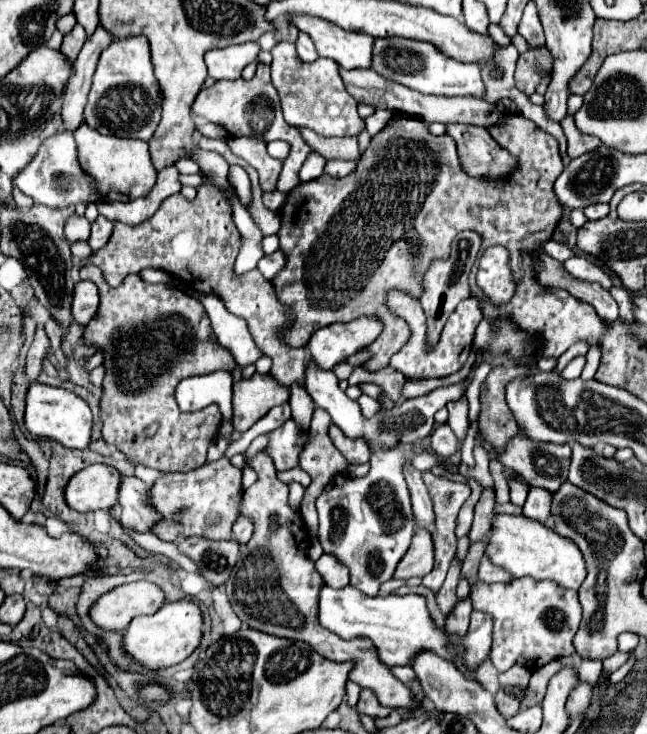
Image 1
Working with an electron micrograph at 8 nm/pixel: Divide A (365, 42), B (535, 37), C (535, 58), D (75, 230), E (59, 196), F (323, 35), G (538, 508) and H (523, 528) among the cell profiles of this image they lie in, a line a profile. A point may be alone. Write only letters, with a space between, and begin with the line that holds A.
A F
B
C
D
E
G
H

